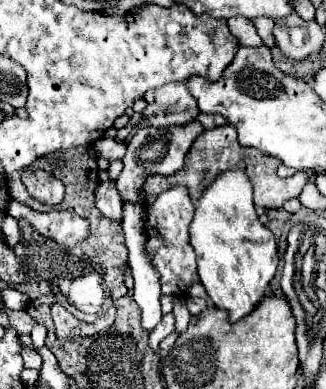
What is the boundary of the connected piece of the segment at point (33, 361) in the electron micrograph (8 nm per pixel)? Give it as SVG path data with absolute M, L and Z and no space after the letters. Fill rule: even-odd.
M23 350L23 352L21 352L21 356L23 356L23 366L25 366L25 368L41 370L43 360L41 360L41 356L39 356L35 350Z

